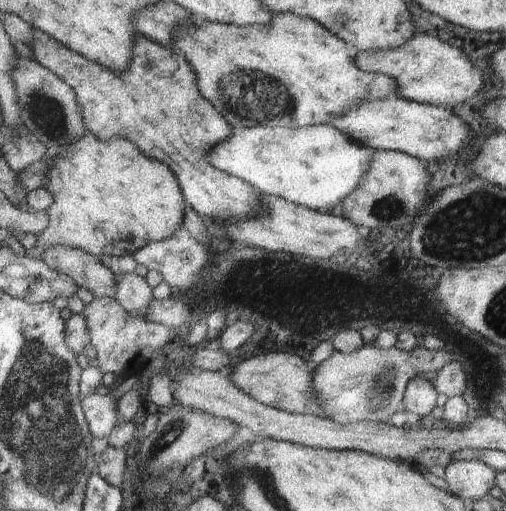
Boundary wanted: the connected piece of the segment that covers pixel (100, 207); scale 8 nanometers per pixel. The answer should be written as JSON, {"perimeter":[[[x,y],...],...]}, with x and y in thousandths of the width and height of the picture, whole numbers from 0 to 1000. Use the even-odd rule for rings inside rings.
{"perimeter":[[[176,262],[136,286],[126,286],[101,317],[87,368],[105,380],[109,395],[91,413],[97,446],[71,466],[77,485],[65,501],[81,497],[81,505],[89,489],[103,481],[164,489],[188,505],[204,499],[261,499],[298,474],[342,466],[342,458],[358,442],[366,442],[366,419],[374,403],[346,337],[326,317],[291,309],[275,286],[247,270],[200,274]]]}

